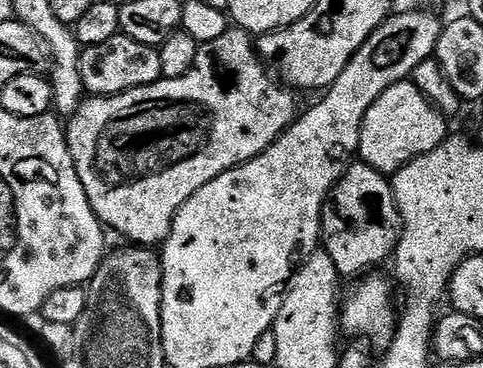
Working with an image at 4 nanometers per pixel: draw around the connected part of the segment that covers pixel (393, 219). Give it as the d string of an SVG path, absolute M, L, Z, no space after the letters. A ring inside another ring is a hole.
M362 160L352 161L335 183L333 200L323 207L321 246L327 251L329 260L333 260L344 279L358 279L394 255L400 233L399 209L395 207L395 194L388 175L365 165Z

